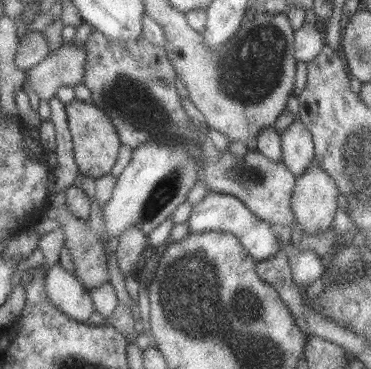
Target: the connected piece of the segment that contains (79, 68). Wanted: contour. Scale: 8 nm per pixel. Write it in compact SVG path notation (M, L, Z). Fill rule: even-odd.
M60 43L59 49L26 71L27 84L39 99L48 101L59 87L82 83L84 58L83 45Z

